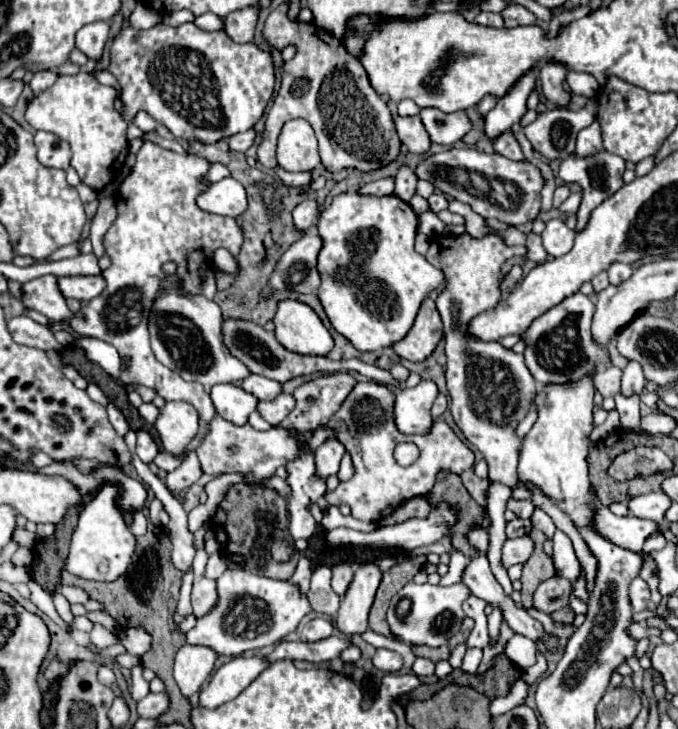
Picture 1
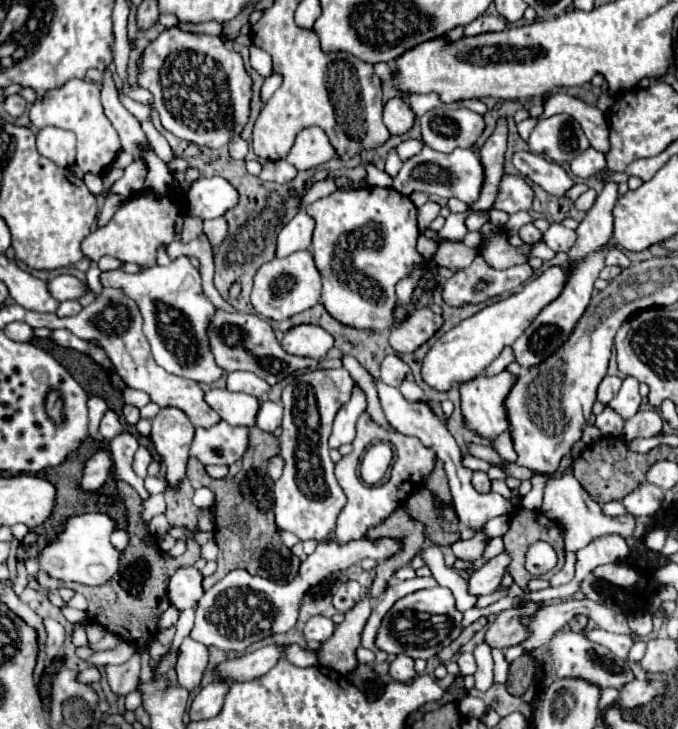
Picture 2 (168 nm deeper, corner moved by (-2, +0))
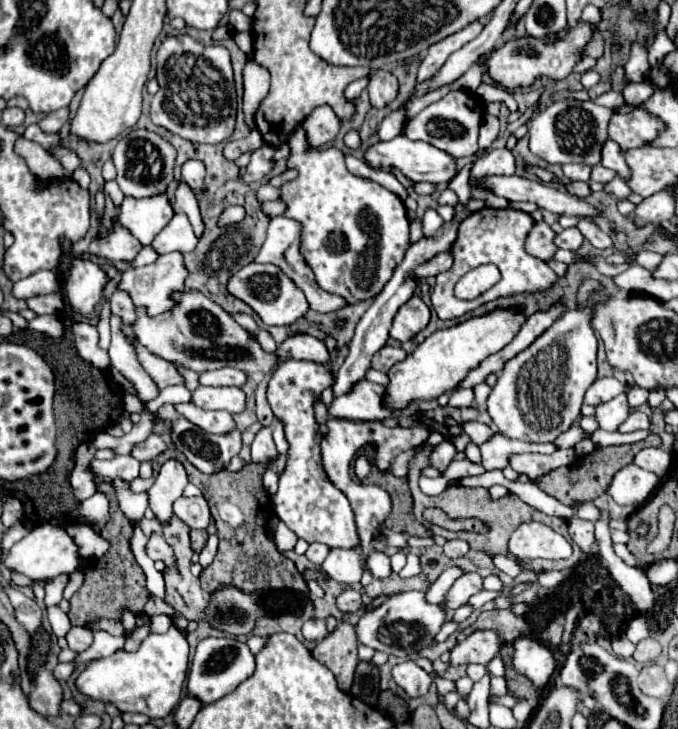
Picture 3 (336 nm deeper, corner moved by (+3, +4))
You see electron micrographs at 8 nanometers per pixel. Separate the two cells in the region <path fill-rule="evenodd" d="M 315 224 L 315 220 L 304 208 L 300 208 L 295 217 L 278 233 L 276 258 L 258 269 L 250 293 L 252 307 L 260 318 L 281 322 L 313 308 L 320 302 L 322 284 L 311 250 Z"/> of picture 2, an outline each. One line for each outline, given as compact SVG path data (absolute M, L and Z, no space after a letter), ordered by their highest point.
M300 208L295 217L278 233L276 258L288 257L291 253L311 249L315 224L315 220L304 211L304 208Z
M304 249L291 253L288 257L273 258L263 264L255 274L250 301L260 318L281 322L313 308L320 302L321 292L322 284L313 252L311 249Z

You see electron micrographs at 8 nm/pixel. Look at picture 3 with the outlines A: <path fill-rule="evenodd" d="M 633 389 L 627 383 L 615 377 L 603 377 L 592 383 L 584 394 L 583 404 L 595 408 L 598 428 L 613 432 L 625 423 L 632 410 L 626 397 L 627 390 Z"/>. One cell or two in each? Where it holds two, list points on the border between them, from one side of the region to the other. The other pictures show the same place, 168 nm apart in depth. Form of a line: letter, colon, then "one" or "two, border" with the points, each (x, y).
A: two, border (625, 392), (620, 392), (609, 400), (600, 402), (595, 406)

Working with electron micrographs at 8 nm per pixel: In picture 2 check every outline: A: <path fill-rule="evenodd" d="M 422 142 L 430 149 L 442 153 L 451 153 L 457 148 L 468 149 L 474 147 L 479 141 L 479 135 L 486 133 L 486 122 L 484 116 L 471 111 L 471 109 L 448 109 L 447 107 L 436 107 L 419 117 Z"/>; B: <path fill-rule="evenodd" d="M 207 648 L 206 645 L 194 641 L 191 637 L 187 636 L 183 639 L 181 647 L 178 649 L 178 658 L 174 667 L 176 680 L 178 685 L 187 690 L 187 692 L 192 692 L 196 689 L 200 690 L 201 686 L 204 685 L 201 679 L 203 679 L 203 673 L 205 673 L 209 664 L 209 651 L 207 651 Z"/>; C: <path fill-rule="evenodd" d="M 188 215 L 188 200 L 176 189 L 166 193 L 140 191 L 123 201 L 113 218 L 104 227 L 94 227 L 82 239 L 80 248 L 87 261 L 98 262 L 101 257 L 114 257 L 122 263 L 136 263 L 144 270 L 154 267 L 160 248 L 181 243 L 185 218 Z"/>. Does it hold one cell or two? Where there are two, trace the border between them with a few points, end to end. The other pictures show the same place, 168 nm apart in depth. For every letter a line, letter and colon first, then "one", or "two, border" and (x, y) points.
A: one
B: one
C: one

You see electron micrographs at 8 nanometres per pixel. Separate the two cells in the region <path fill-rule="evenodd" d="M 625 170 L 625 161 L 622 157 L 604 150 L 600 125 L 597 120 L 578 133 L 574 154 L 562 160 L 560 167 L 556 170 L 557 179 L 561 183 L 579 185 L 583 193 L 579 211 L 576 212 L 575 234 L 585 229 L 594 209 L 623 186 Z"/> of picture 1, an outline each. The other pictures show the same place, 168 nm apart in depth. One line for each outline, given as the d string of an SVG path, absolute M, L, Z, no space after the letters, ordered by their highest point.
M597 120L580 131L576 139L574 157L584 159L604 151L603 141L600 133L600 125Z
M606 150L584 159L578 159L578 157L574 157L574 154L571 154L570 157L562 160L560 167L556 170L557 179L564 184L572 183L579 185L583 193L579 211L576 212L577 223L574 229L575 234L585 229L594 209L623 186L623 173L625 170L624 159L615 156L613 153L608 153Z

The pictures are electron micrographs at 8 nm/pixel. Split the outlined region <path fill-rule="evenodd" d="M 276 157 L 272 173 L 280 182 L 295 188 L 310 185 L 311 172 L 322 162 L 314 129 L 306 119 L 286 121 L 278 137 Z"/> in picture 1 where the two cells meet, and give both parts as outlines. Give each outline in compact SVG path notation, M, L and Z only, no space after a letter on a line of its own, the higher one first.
M306 119L286 121L278 137L277 164L292 172L312 172L321 162L314 129Z
M277 163L273 165L272 173L278 180L280 180L280 182L289 187L306 188L312 181L311 172L286 171L286 169L280 167Z

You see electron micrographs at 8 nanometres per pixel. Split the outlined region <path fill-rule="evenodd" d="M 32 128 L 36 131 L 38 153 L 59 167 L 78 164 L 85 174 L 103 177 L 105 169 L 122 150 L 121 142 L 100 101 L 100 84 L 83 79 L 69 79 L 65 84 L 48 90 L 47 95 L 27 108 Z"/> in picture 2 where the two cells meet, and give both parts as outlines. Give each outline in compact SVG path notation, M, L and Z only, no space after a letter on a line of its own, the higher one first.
M69 79L65 84L48 90L47 95L36 100L27 108L32 128L58 127L73 132L77 142L77 164L85 174L103 177L105 169L115 161L122 150L121 142L111 121L107 119L100 101L100 84L83 79Z
M47 126L36 131L38 153L59 167L71 168L77 163L77 142L73 132Z

